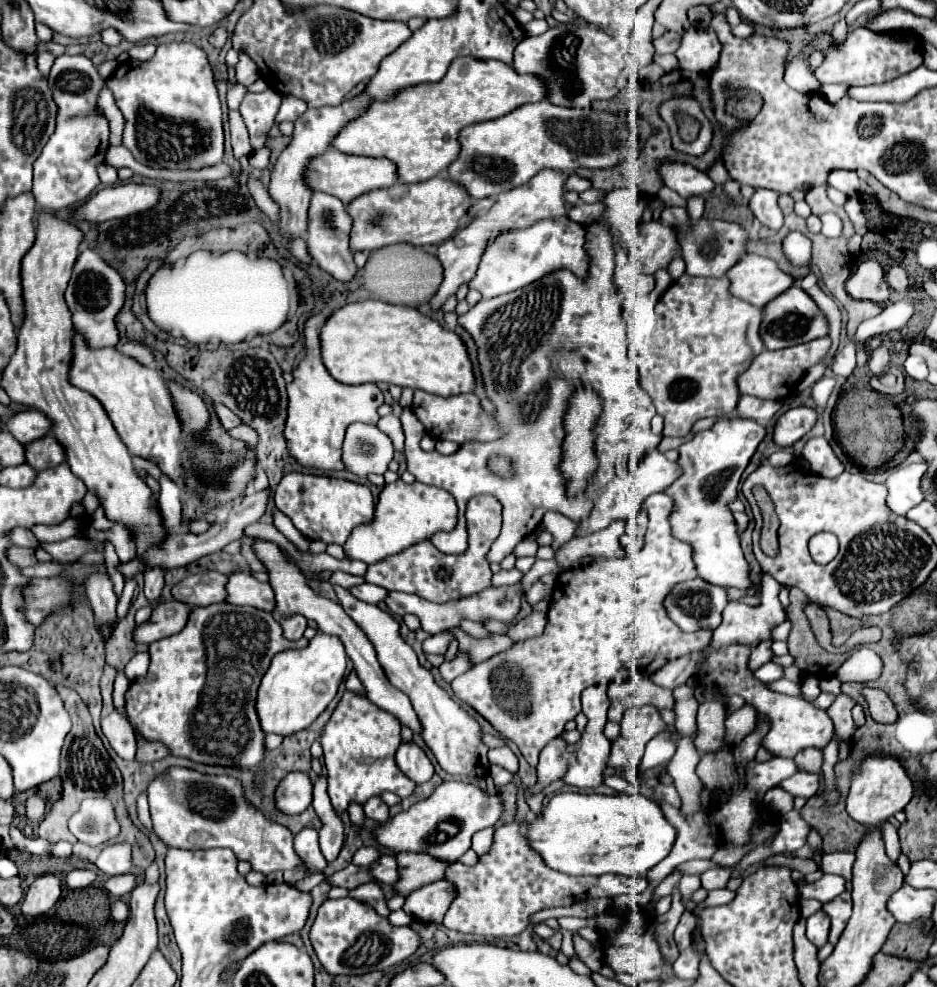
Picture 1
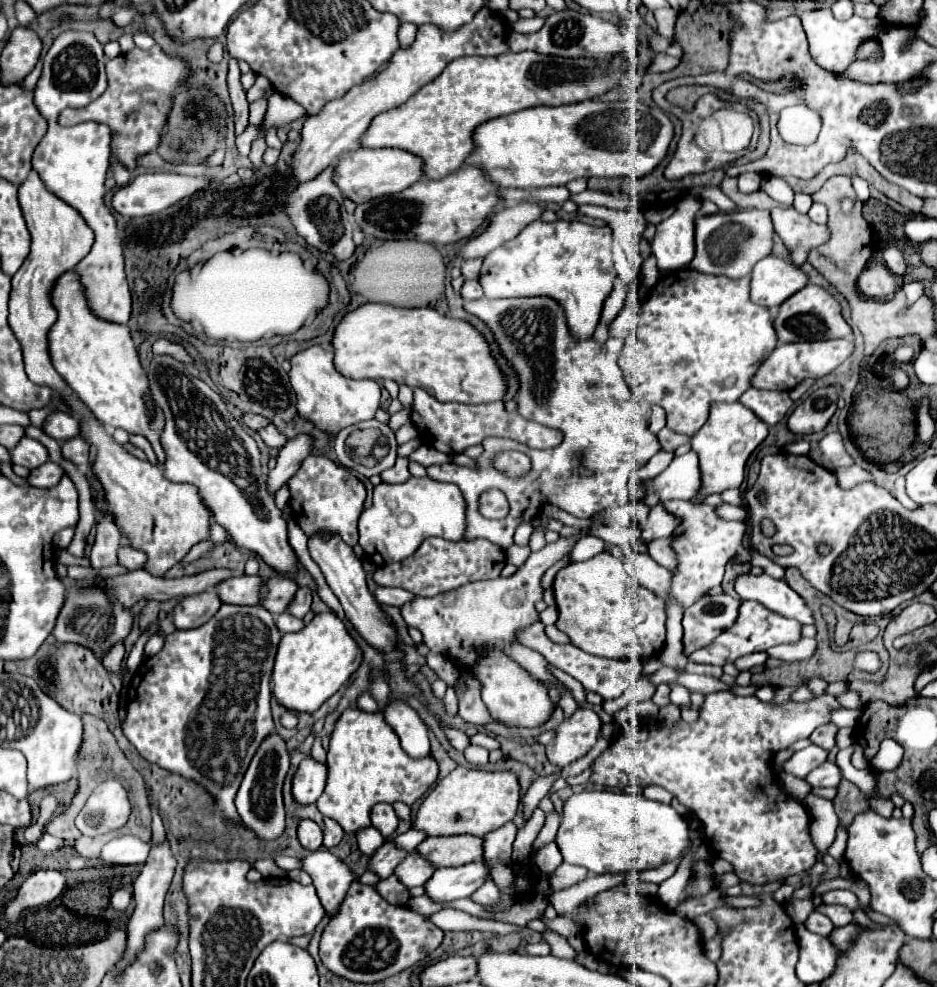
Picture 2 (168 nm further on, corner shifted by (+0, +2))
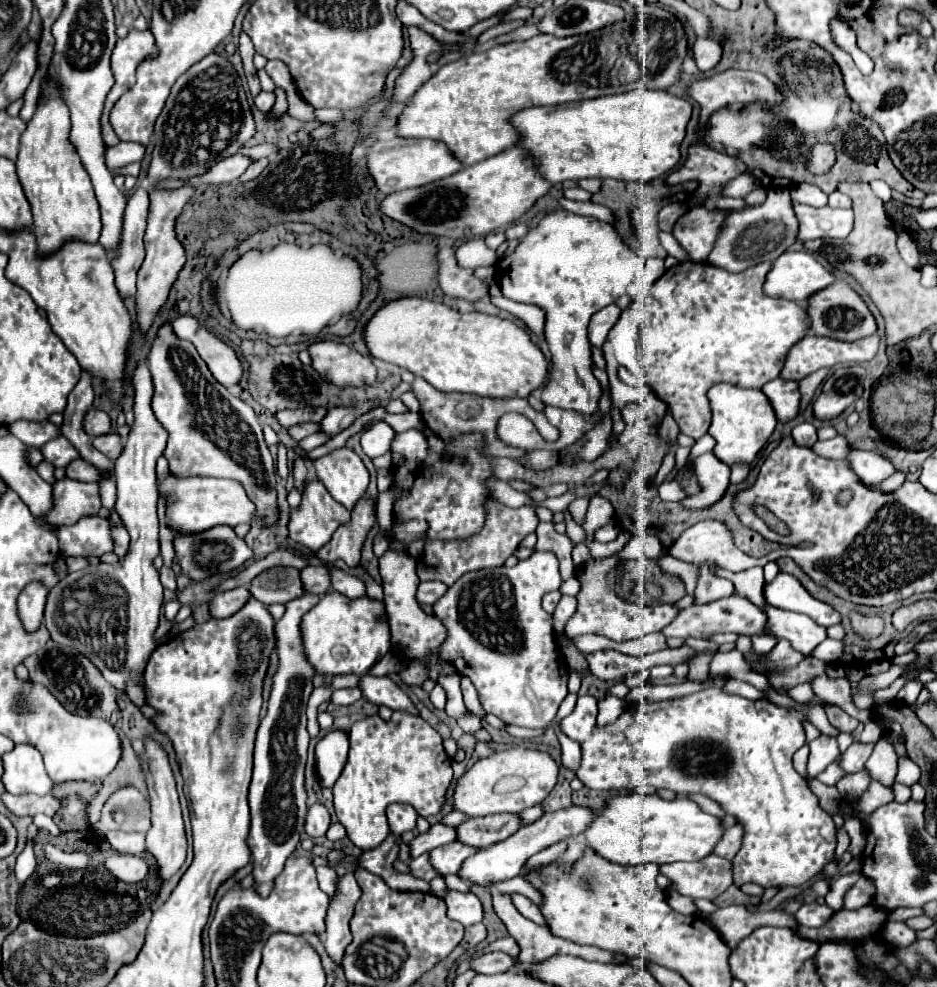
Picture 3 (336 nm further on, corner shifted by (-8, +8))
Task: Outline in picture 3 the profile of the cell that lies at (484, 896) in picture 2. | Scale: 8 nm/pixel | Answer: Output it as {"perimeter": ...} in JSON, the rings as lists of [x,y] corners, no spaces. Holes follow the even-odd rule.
{"perimeter":[[[447,875],[444,877],[444,880],[450,890],[470,892],[469,885],[462,881],[457,875]]]}

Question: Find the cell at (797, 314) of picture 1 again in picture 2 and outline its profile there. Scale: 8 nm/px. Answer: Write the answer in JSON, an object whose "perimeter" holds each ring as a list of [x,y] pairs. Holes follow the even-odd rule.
{"perimeter":[[[809,284],[807,288],[795,292],[789,300],[779,306],[777,316],[773,318],[773,328],[779,342],[805,342],[805,340],[829,340],[829,338],[851,338],[853,332],[841,316],[841,306],[837,300],[823,288]]]}

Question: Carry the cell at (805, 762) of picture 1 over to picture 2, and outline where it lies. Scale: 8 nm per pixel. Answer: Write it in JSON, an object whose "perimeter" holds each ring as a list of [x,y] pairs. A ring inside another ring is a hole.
{"perimeter":[[[823,724],[823,726],[819,726],[819,728],[813,730],[813,734],[809,736],[809,740],[815,746],[821,746],[823,750],[831,750],[835,746],[835,732],[837,732],[835,724]]]}

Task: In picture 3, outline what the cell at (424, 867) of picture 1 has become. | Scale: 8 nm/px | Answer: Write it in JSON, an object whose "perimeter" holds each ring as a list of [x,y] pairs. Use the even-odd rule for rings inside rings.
{"perimeter":[[[489,814],[489,816],[477,816],[461,826],[459,830],[459,842],[467,842],[469,846],[485,848],[491,844],[497,844],[511,834],[515,834],[521,828],[519,814]]]}

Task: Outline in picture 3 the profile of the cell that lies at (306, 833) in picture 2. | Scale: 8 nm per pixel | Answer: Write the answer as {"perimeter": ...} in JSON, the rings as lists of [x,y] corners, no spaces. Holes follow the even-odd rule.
{"perimeter":[[[313,804],[309,808],[309,814],[307,814],[307,822],[305,822],[305,832],[311,836],[311,838],[319,838],[319,836],[325,836],[327,828],[329,828],[329,810],[323,806],[323,804]]]}

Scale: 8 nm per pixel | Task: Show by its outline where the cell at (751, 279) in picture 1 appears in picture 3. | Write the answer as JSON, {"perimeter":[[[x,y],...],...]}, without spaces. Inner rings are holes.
{"perimeter":[[[783,252],[767,274],[765,292],[773,298],[787,298],[793,302],[807,302],[807,298],[837,278],[833,272],[823,268],[809,252]]]}

